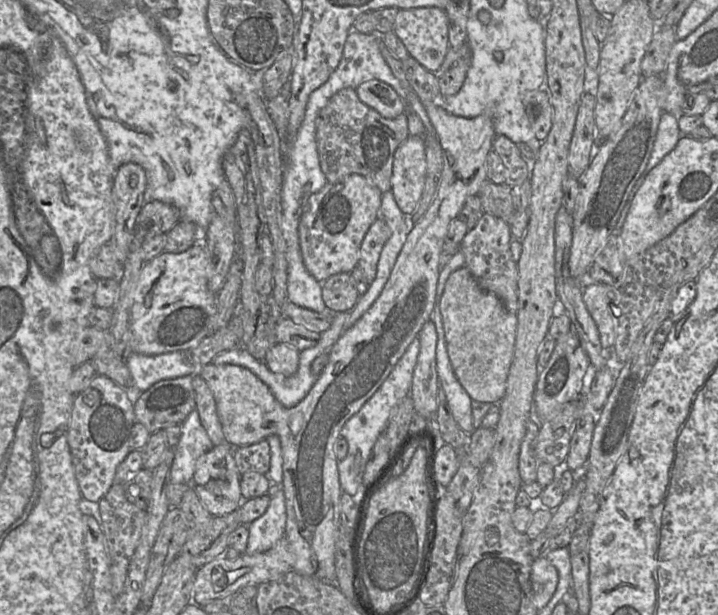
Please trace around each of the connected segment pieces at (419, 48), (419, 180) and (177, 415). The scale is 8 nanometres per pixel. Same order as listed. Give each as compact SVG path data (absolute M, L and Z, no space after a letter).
M416 7L399 10L393 31L403 42L409 55L430 72L442 65L449 46L449 22L445 9L438 7Z
M409 136L394 154L391 191L399 209L412 214L421 199L426 179L426 143L422 136Z
M188 375L161 380L135 397L135 419L152 434L166 430L172 425L181 425L188 415L196 409L196 396L193 386L194 376Z

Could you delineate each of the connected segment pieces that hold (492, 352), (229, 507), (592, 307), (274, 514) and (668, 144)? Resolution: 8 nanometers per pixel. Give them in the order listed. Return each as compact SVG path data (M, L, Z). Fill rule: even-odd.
M465 266L455 270L448 277L440 302L440 311L449 359L458 381L472 400L500 403L506 392L514 356L518 321L516 313L509 311L497 295L484 290Z
M228 443L213 446L196 463L192 487L211 516L231 513L237 510L243 501L240 489L241 473L235 463L234 449Z
M590 283L584 289L583 301L595 321L603 348L613 347L616 332L613 319L614 286Z
M281 489L270 496L264 514L247 525L249 536L245 554L265 552L284 538L286 518L285 494Z
M663 113L659 122L652 152L646 169L635 185L637 190L651 170L677 145L682 134L678 127L678 118L670 113Z

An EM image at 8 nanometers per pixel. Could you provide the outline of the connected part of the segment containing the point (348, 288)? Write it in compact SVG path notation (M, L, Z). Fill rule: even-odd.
M338 273L322 283L322 298L332 312L350 311L360 298L350 273Z

